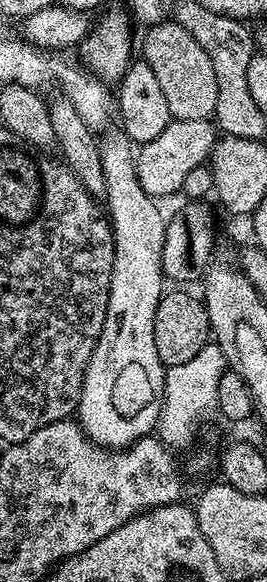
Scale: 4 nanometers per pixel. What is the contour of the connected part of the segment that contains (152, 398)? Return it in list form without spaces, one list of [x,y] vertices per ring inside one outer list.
[[[108,129],[103,132],[100,144],[100,160],[102,161],[102,177],[106,177],[106,193],[104,197],[106,203],[106,214],[112,225],[112,240],[116,243],[116,252],[114,253],[114,269],[110,277],[110,289],[108,290],[108,304],[106,305],[106,321],[102,321],[102,333],[96,338],[96,344],[90,357],[90,365],[84,370],[84,384],[80,390],[80,405],[78,408],[78,422],[85,435],[96,444],[97,447],[106,447],[109,449],[127,449],[139,439],[151,436],[157,430],[160,421],[160,410],[164,404],[164,362],[158,357],[158,349],[154,349],[154,313],[160,304],[160,296],[165,294],[166,280],[164,270],[162,269],[162,245],[164,244],[164,224],[166,215],[160,212],[161,204],[142,189],[138,181],[138,169],[136,168],[136,156],[134,154],[134,144],[128,138],[128,134],[122,129]]]

